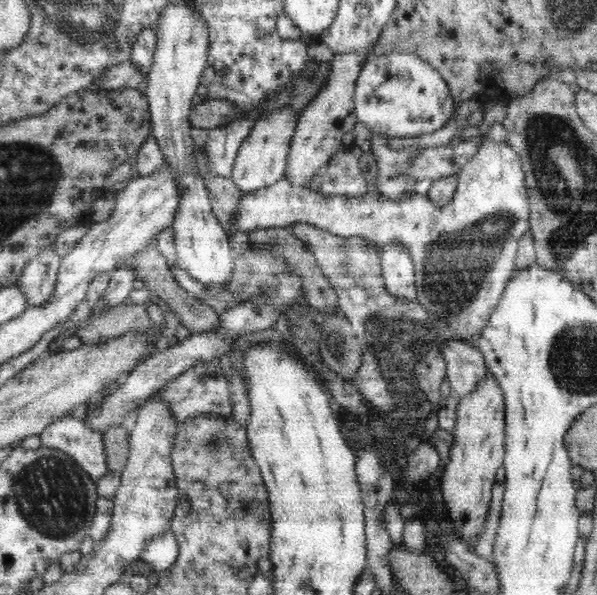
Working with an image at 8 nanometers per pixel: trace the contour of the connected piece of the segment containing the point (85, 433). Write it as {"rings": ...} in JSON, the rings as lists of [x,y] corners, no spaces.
{"rings":[[[77,413],[57,420],[40,433],[42,446],[69,454],[93,480],[110,471],[106,462],[103,431],[86,425]]]}

